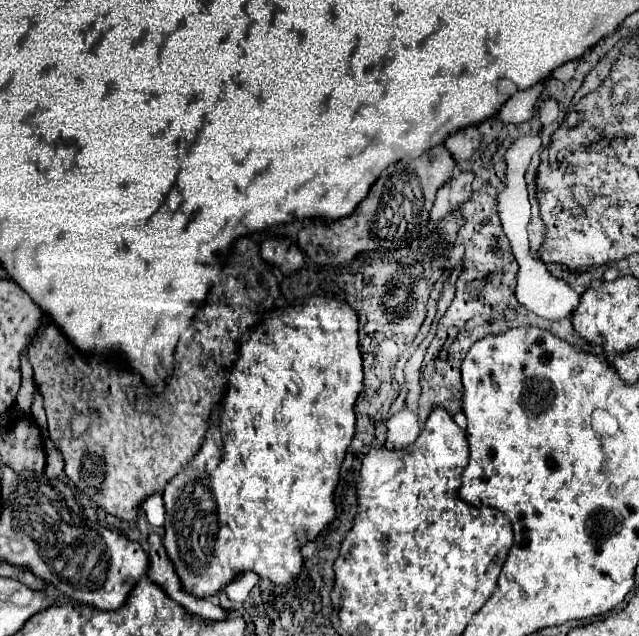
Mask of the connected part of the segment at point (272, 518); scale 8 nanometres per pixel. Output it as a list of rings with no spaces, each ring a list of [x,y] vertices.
[[[306,296],[302,300],[294,300],[292,304],[272,310],[272,314],[264,314],[264,322],[260,322],[260,326],[256,326],[256,330],[252,330],[252,334],[248,334],[248,338],[244,338],[244,342],[240,344],[236,366],[228,370],[228,390],[220,400],[220,406],[212,410],[206,438],[200,450],[196,452],[196,458],[192,458],[192,462],[188,462],[188,466],[182,470],[182,474],[176,474],[176,478],[172,478],[172,482],[168,482],[168,486],[162,492],[166,508],[166,522],[164,522],[166,534],[162,542],[168,558],[178,570],[184,590],[192,592],[198,598],[208,598],[220,592],[222,586],[226,586],[236,574],[244,570],[252,570],[260,578],[268,578],[274,584],[292,584],[296,580],[296,576],[302,572],[304,566],[300,546],[310,538],[316,538],[320,530],[324,530],[336,518],[334,488],[338,484],[340,464],[344,460],[346,448],[350,446],[354,436],[354,420],[356,420],[354,402],[362,392],[362,378],[364,374],[362,374],[362,356],[358,350],[358,316],[344,300]]]

